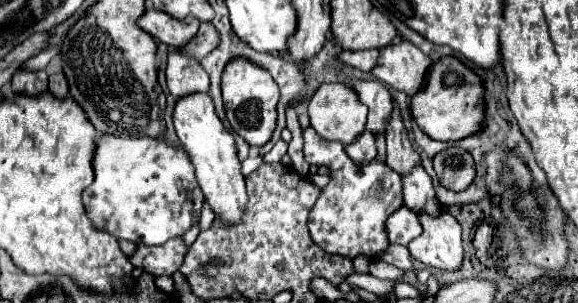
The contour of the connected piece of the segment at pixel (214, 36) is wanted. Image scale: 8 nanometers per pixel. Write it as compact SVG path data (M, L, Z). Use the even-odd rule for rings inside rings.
M202 22L202 24L200 24L200 30L198 30L198 34L196 34L196 38L182 48L182 54L190 54L192 58L200 60L200 58L204 58L208 52L212 52L212 50L218 46L218 42L220 42L220 34L218 34L218 30L214 28L214 24L212 24L212 22Z

